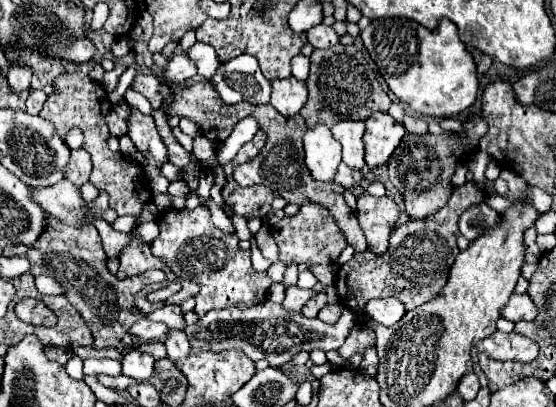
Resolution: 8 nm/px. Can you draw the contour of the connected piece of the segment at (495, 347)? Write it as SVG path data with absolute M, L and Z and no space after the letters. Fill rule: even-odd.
M496 330L492 336L484 338L474 350L472 350L472 364L474 364L474 374L480 378L480 386L488 386L488 380L484 372L478 366L478 352L486 352L492 360L512 360L512 362L532 362L538 356L538 346L530 340L524 338L516 332L500 332Z

